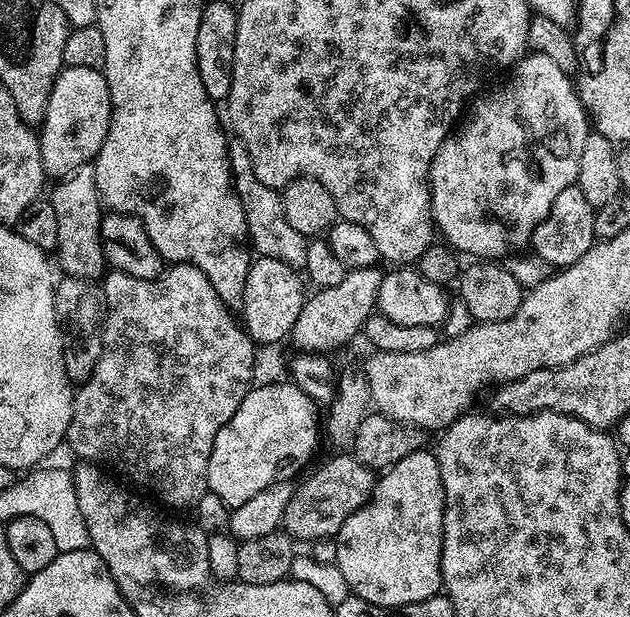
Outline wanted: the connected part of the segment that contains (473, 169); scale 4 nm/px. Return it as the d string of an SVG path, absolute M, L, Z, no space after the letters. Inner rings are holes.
M530 52L514 63L508 77L510 79L503 86L498 86L495 90L488 91L486 98L478 96L473 99L472 105L468 110L468 117L461 123L461 126L463 125L462 131L460 131L460 126L457 133L449 138L445 138L430 165L430 203L432 204L434 225L437 233L455 251L461 252L463 255L465 255L464 253L475 254L473 257L478 260L502 260L502 257L509 250L518 250L521 246L529 247L531 245L534 229L538 227L540 220L544 220L544 216L548 216L548 208L552 204L552 200L556 200L556 196L560 196L560 192L564 192L564 188L577 183L578 173L580 172L580 155L584 148L584 140L592 133L586 109L582 107L582 102L578 98L575 83L572 81L571 75L560 68L560 64L555 64L554 61L548 60L548 56Z

